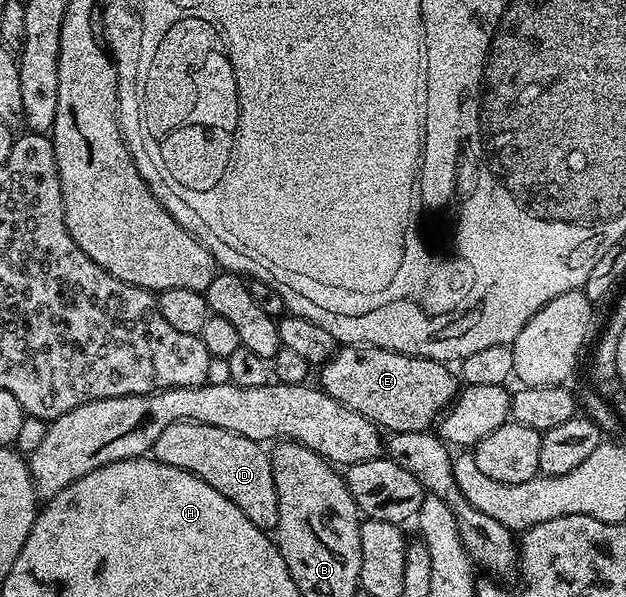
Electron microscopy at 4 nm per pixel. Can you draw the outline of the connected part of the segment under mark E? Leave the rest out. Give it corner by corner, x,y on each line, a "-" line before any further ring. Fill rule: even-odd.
343,346
318,369
317,384
325,394
329,394
329,398
337,398
337,402
341,402
349,410
357,410
357,414
369,418
374,424
379,425
380,429
386,430
388,433
426,432
451,407
455,397
461,391
461,384
456,373
452,369
451,373
447,368
450,367
441,360
406,356
384,348

